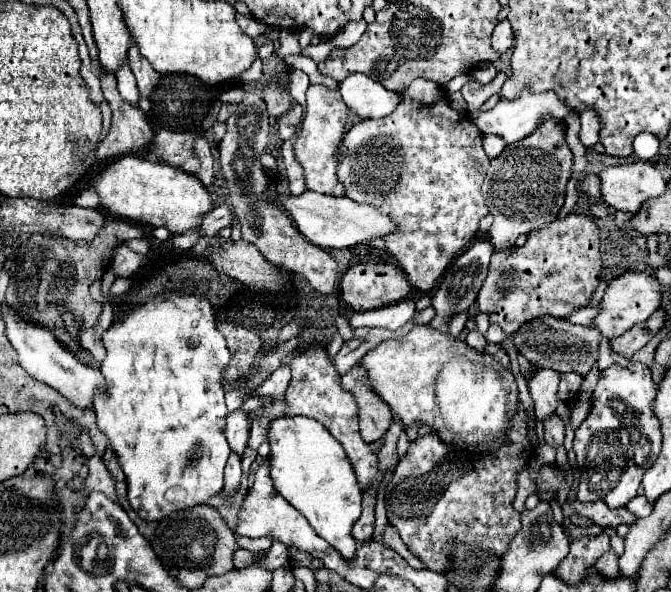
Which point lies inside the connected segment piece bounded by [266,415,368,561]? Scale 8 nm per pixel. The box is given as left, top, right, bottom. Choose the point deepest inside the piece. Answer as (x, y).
(308, 467)

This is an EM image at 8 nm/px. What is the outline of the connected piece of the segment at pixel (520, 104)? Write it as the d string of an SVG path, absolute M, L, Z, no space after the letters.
M524 87L514 99L506 99L506 97L500 97L496 107L482 113L482 111L470 111L468 117L470 121L482 131L482 133L494 133L494 135L500 135L506 143L516 143L524 137L528 137L544 119L552 117L552 119L564 119L566 115L570 113L570 109L560 103L560 99L556 97L556 93L552 91L544 91L544 93L534 93L530 87Z

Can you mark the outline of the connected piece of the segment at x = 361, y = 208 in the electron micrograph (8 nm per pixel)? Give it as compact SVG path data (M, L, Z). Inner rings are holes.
M304 191L302 195L294 197L294 195L276 195L276 203L290 213L290 217L294 219L296 229L314 245L322 247L322 249L348 249L360 243L366 243L370 239L380 239L384 235L390 235L396 231L396 223L380 213L378 209L374 209L372 205L364 205L364 203L356 203L348 197L332 197L332 195L322 195L322 193L314 193L314 191Z

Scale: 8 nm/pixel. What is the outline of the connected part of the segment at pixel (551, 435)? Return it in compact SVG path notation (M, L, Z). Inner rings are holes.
M552 415L548 421L544 421L544 441L552 445L554 449L562 447L564 443L564 421L558 415Z

